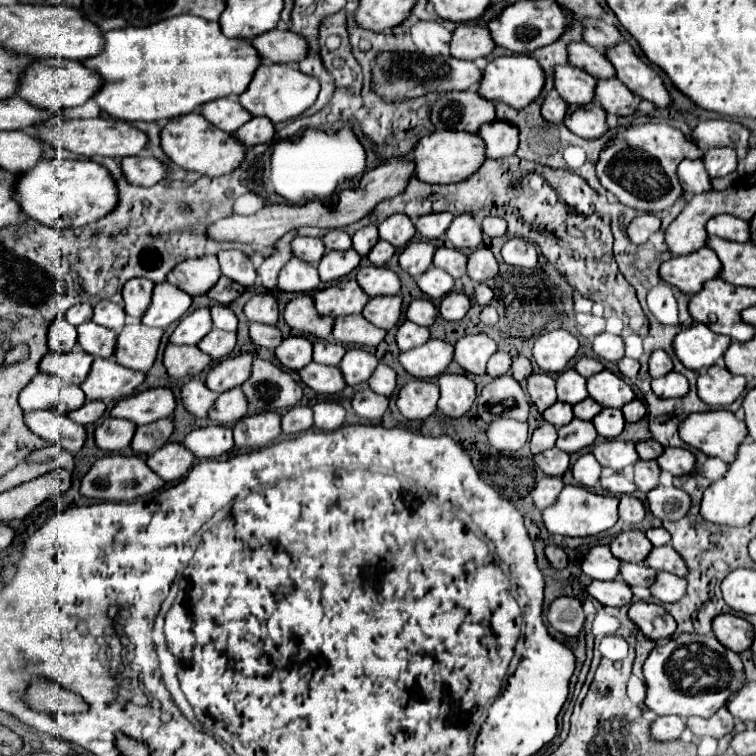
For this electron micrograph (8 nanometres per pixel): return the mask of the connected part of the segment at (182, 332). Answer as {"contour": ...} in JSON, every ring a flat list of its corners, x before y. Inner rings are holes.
{"contour":[[198,308,192,314,184,316,174,334,170,336,172,344,198,344,214,328,210,308]]}

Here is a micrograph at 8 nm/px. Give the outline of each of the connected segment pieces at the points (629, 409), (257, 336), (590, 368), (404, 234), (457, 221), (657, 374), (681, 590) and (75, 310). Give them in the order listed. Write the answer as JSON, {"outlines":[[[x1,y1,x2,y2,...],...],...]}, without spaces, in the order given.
{"outlines":[[[632,400,622,408,622,412,624,412,626,422,638,422,638,420,642,420,646,416,646,406,640,400]],[[252,322,250,324,250,338,264,348,274,350,276,346,280,346,282,342,282,332,276,326,270,324,260,324,260,322]],[[580,358,578,364,576,364,576,370,578,370,584,378,590,378,590,376,602,372,604,366,602,366,600,360,594,360,594,358]],[[396,214,396,216,390,216,388,220,384,220,380,226,380,238,394,244,396,248,402,248,406,246,414,234,416,234,416,226,412,224,412,220,404,214]],[[460,214,452,220,446,238,454,248,478,248,482,244,482,224,472,214]],[[656,350,652,356,650,356,650,376,652,378,662,378,666,376,668,372,672,372,674,364,672,364,672,358,664,352,664,350]],[[660,572,652,584,652,596,660,602,678,602,686,594,686,578,670,572]],[[76,304,66,312,66,318,72,326,80,326,80,324,92,320,92,306,90,304]]]}

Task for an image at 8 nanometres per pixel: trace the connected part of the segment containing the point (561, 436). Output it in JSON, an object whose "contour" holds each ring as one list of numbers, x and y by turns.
{"contour":[[574,418,570,424,566,424,566,426,562,426,558,430,556,446,560,450,572,454,572,452,578,452,578,450,594,444,596,438,598,438,598,432,596,432,596,428,594,428,592,422]]}

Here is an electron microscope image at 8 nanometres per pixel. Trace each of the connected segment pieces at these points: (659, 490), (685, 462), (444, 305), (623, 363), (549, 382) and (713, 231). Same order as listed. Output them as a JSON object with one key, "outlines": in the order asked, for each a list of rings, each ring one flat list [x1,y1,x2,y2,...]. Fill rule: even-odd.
{"outlines":[[[656,486,648,492,648,504,656,518,660,520,680,520,690,510,690,496,676,486]],[[666,448,658,458,658,464,674,476,688,476,696,470,696,456,686,448]],[[450,292,448,296,442,298,440,302,440,316,448,322,456,322,456,320,462,320,466,316,466,312,470,310,472,302,466,294,458,294,458,292]],[[622,358,622,360,618,362,618,370,620,370,626,378,634,380,636,374,638,374,638,370,640,370,640,362,634,360,634,358]],[[532,374,528,378,528,386,526,386,526,392,530,394,532,402,536,404,536,408,540,412,544,412,546,408,550,408,558,396,556,396,556,386,554,386,554,380,546,374]],[[718,214,708,222,706,228,708,228,710,236,726,238,732,242,748,242,750,240,750,224,736,216]]]}

